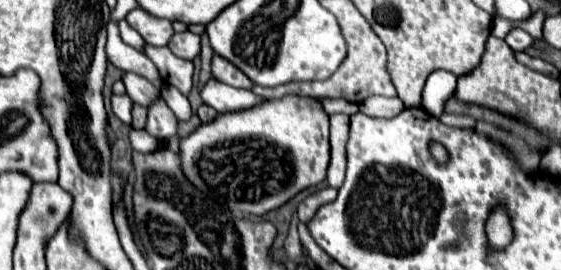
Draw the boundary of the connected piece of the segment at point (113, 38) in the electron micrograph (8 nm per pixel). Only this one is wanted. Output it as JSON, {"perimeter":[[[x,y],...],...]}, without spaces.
{"perimeter":[[[115,22],[107,24],[107,48],[105,50],[107,50],[107,58],[111,64],[121,68],[123,72],[137,72],[139,76],[147,78],[151,84],[161,88],[163,80],[161,80],[155,64],[151,64],[151,60],[147,60],[147,56],[143,56],[141,52],[137,52],[135,48],[127,46],[121,40]]]}

